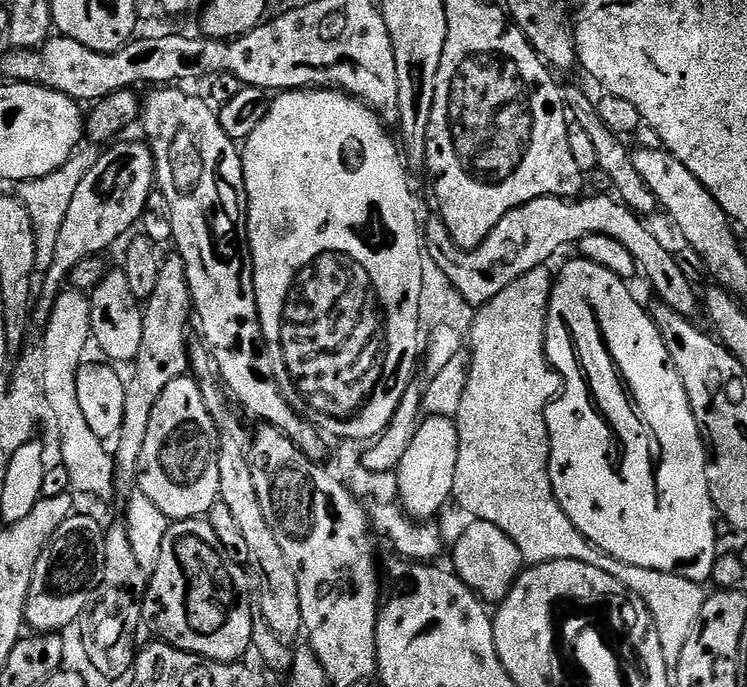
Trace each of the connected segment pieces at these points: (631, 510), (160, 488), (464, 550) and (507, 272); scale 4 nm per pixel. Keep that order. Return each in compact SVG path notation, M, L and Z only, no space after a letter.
M575 258L555 277L552 285L552 297L548 299L548 325L544 331L544 352L548 362L556 370L562 381L562 391L549 403L545 410L546 426L550 438L550 458L548 473L556 501L562 506L566 518L574 522L574 526L586 537L594 547L606 554L626 562L630 566L642 566L646 570L673 572L687 580L704 582L711 577L712 567L718 555L716 549L716 520L718 513L712 504L711 488L708 485L708 469L710 452L706 447L700 424L696 421L691 400L688 397L683 378L679 376L660 328L649 315L649 309L632 297L621 277L615 276L610 270L598 266L593 260Z
M195 376L174 378L154 402L146 442L136 467L139 495L168 517L169 521L194 520L203 517L220 500L220 432L202 398Z
M473 519L472 524L464 528L464 533L456 540L456 545L452 548L452 564L460 581L481 600L485 605L498 606L510 594L514 582L520 577L521 572L526 567L526 562L514 546L510 534L498 530L494 522Z
M585 195L583 198L565 198L563 196L534 198L514 210L510 210L510 214L506 214L502 218L502 222L498 222L498 226L494 226L494 230L490 230L488 237L477 248L471 250L457 248L446 230L444 219L439 214L432 214L428 224L426 220L422 228L422 244L426 249L427 259L434 261L438 270L445 274L446 278L460 292L461 298L465 300L468 306L474 306L474 304L476 304L475 306L483 306L498 294L502 294L502 290L506 290L506 286L510 286L510 282L518 282L518 278L522 278L522 274L526 274L535 268L545 267L549 263L548 259L559 248L564 248L567 244L579 245L580 241L586 239L587 236L609 236L618 242L622 242L622 246L626 246L630 250L630 254L636 260L637 269L648 275L653 290L657 292L655 295L668 303L674 311L683 313L685 311L684 304L692 304L695 300L697 303L698 292L697 296L695 292L697 289L680 269L679 259L675 255L667 253L665 248L661 247L661 243L658 242L657 238L654 238L654 235L648 229L647 223L637 213L633 212L627 204L611 195L609 195L610 197L587 196Z

